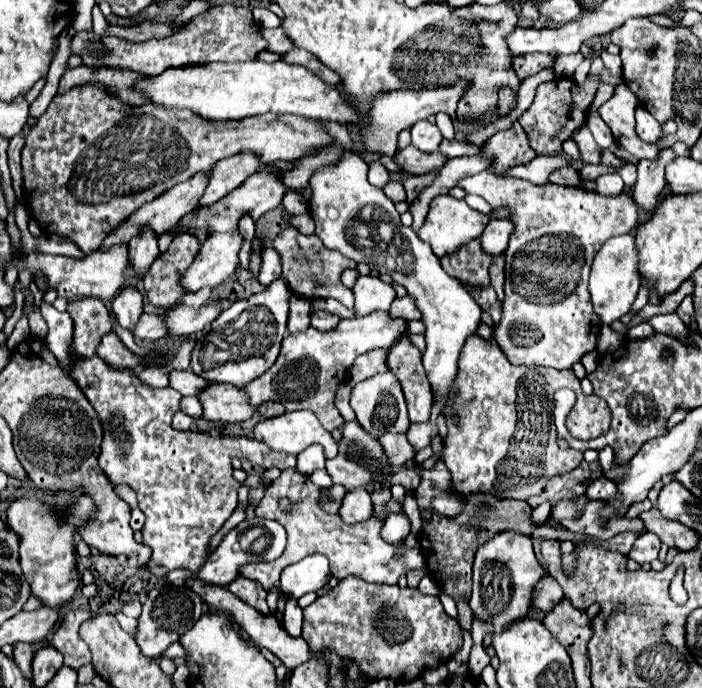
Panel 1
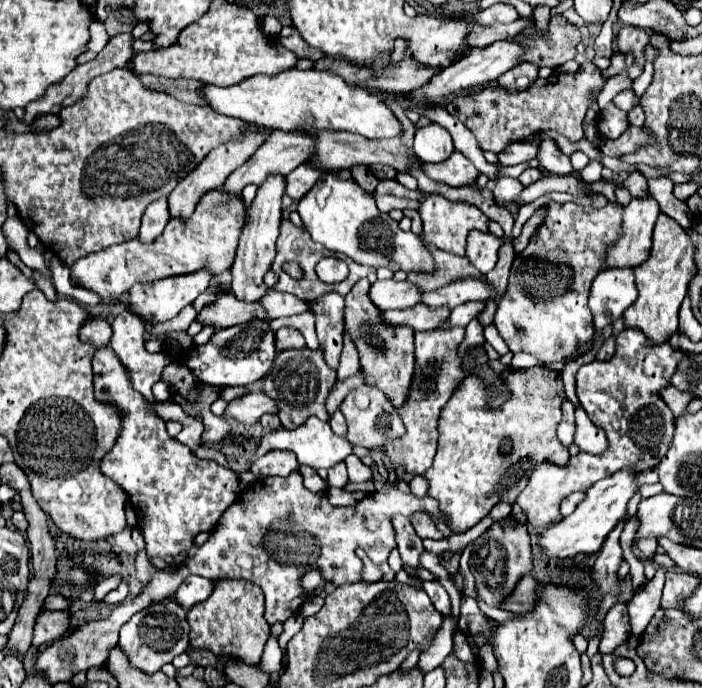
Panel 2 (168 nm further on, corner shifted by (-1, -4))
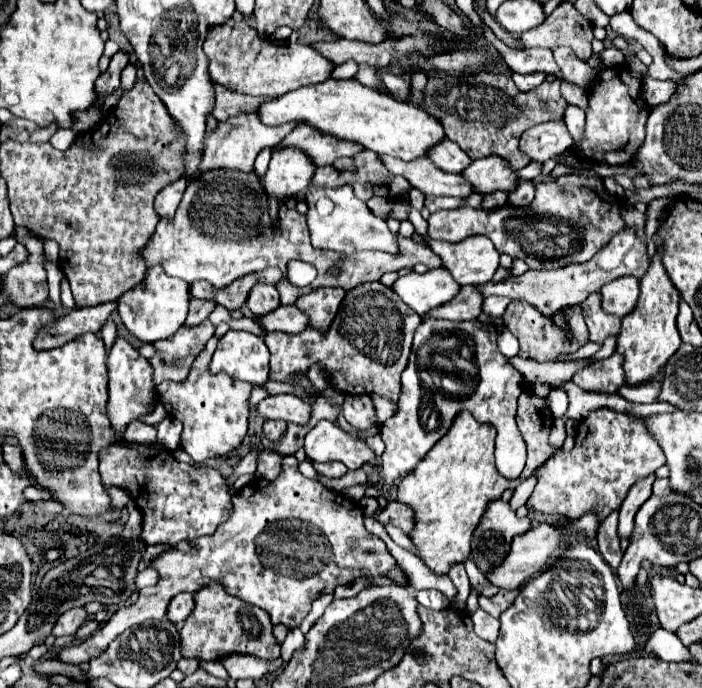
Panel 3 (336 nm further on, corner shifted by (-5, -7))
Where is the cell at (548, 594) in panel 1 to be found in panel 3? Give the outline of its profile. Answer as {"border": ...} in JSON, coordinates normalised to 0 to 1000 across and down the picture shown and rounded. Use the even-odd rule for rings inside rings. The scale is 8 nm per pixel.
{"border":[[[712,858],[709,863],[692,869],[684,866],[684,884],[692,887],[698,895],[712,898],[712,892],[732,875],[732,869],[738,866],[738,858]]]}

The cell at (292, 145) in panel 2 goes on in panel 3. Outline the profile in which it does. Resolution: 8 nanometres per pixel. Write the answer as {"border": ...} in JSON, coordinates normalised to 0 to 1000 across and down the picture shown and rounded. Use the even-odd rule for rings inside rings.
{"border":[[[425,180],[396,212],[390,212],[387,218],[399,218],[399,215],[427,215],[450,241],[464,241],[464,238],[476,238],[479,230],[487,227],[507,227],[516,212],[504,209],[504,206],[493,206],[493,203],[481,203],[476,198],[464,198],[462,192],[453,192],[450,186],[442,186],[439,180]]]}

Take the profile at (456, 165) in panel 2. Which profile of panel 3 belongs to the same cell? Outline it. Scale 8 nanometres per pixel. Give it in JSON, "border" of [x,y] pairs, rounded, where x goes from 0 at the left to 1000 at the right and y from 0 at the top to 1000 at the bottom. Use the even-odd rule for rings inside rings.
{"border":[[[709,227],[675,233],[658,250],[658,256],[664,265],[670,265],[675,279],[707,279],[707,276],[729,279],[735,276],[735,265],[738,265],[735,253]]]}

